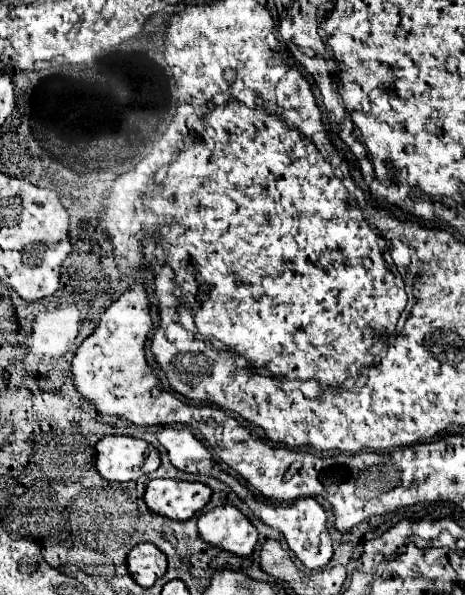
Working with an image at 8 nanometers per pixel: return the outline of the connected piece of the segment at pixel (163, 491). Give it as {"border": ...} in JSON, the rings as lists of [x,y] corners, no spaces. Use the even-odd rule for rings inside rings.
{"border":[[[152,480],[146,486],[144,502],[154,514],[172,520],[188,520],[208,504],[210,496],[212,490],[200,482]]]}

